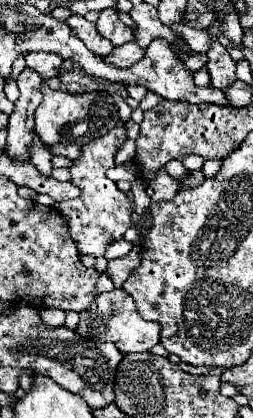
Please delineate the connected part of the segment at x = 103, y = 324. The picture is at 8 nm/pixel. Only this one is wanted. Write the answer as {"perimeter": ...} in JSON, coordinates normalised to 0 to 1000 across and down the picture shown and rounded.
{"perimeter":[[[443,691],[427,701],[395,701],[379,730],[348,749],[316,749],[316,773],[300,792],[324,806],[372,806],[395,816],[443,816],[482,844],[530,840],[593,840],[632,816],[632,778],[617,768],[577,768],[545,739],[530,715],[490,691]]]}

